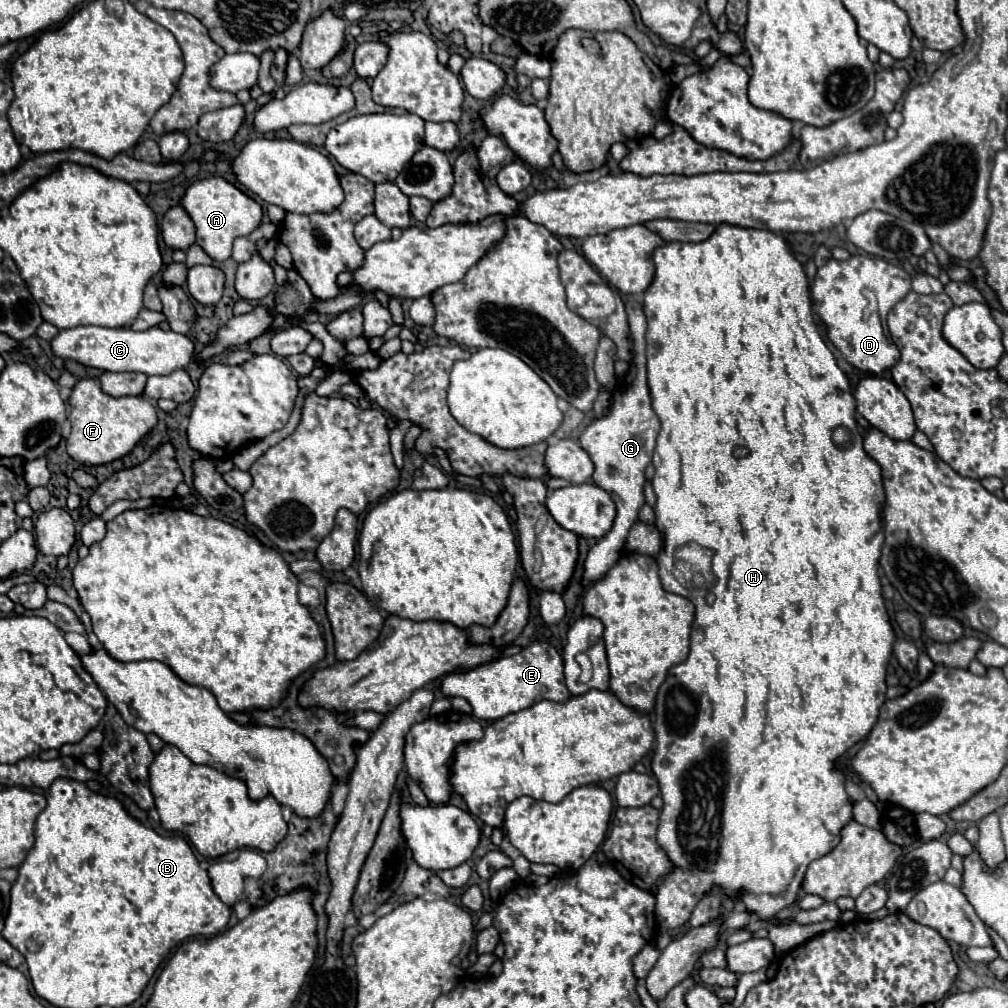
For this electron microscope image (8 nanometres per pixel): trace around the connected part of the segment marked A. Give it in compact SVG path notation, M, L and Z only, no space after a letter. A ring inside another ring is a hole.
M220 177L194 181L186 189L180 205L196 225L196 245L200 245L214 261L226 261L232 253L232 241L250 235L262 221L262 207L232 183Z

